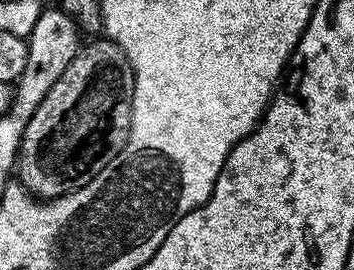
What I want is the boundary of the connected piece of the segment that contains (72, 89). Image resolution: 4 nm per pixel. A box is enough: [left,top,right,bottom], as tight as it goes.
[16,40,134,200]

